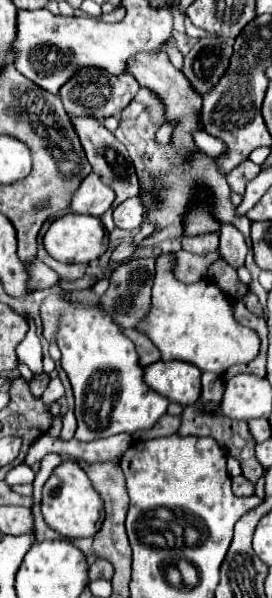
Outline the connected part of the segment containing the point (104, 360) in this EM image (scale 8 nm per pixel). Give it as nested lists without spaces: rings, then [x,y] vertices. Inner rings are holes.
[[[47,296],[41,304],[41,318],[45,338],[49,342],[57,338],[61,366],[73,386],[77,440],[91,442],[121,432],[149,430],[167,412],[169,400],[143,382],[143,368],[137,364],[133,342],[121,334],[121,328],[99,306],[85,308],[61,296]]]

